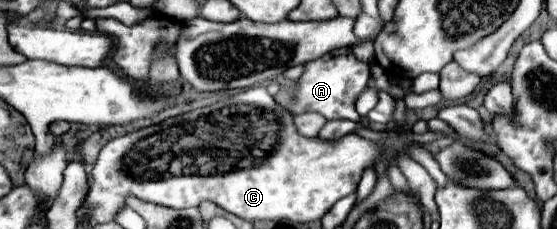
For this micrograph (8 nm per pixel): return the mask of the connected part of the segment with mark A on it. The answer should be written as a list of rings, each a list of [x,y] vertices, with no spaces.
[[[339,48],[335,52],[325,54],[323,58],[311,60],[305,64],[305,72],[291,88],[283,88],[275,94],[275,102],[283,106],[289,114],[297,116],[303,112],[317,112],[327,120],[353,120],[359,122],[361,116],[355,110],[355,100],[365,90],[369,80],[369,64],[355,58],[351,48]]]

